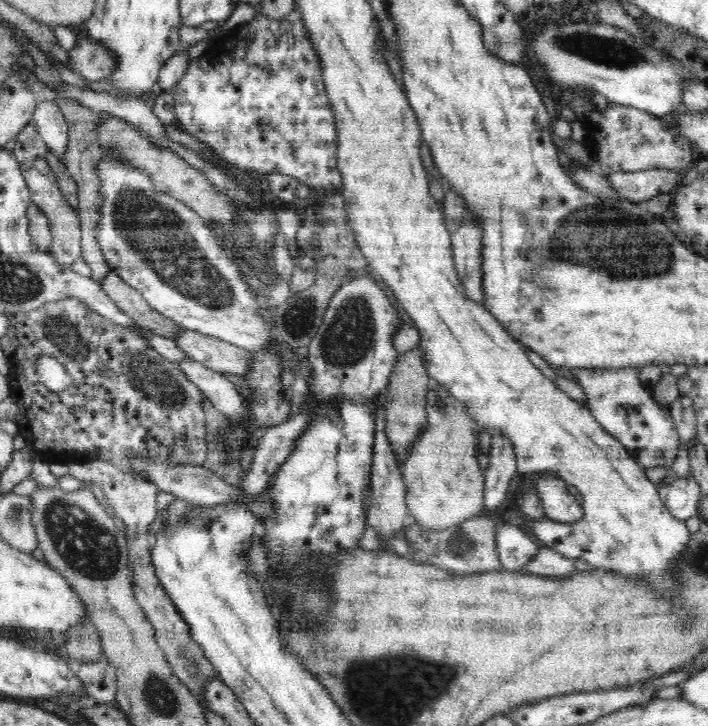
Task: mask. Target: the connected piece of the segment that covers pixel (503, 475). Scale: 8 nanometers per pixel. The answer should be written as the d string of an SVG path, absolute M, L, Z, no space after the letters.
M489 431L490 450L483 488L484 510L494 512L506 499L510 480L518 473L515 445L500 432Z

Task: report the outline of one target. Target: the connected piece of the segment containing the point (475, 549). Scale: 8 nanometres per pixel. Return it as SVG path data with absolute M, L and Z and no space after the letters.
M476 516L465 520L463 524L446 530L424 530L414 522L406 530L406 539L412 545L412 560L420 564L428 564L454 575L471 575L472 573L498 571L503 568L496 548L496 532L498 526L484 516Z

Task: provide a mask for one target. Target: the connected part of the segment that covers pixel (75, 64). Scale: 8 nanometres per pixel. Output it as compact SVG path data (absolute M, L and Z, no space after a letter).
M96 41L80 42L68 50L69 70L89 81L104 80L113 71L115 62L113 54Z

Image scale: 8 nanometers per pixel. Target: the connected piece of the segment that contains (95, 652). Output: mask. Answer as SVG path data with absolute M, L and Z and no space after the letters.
M88 617L68 632L66 650L66 655L74 664L97 662L104 653L99 640L99 631Z

